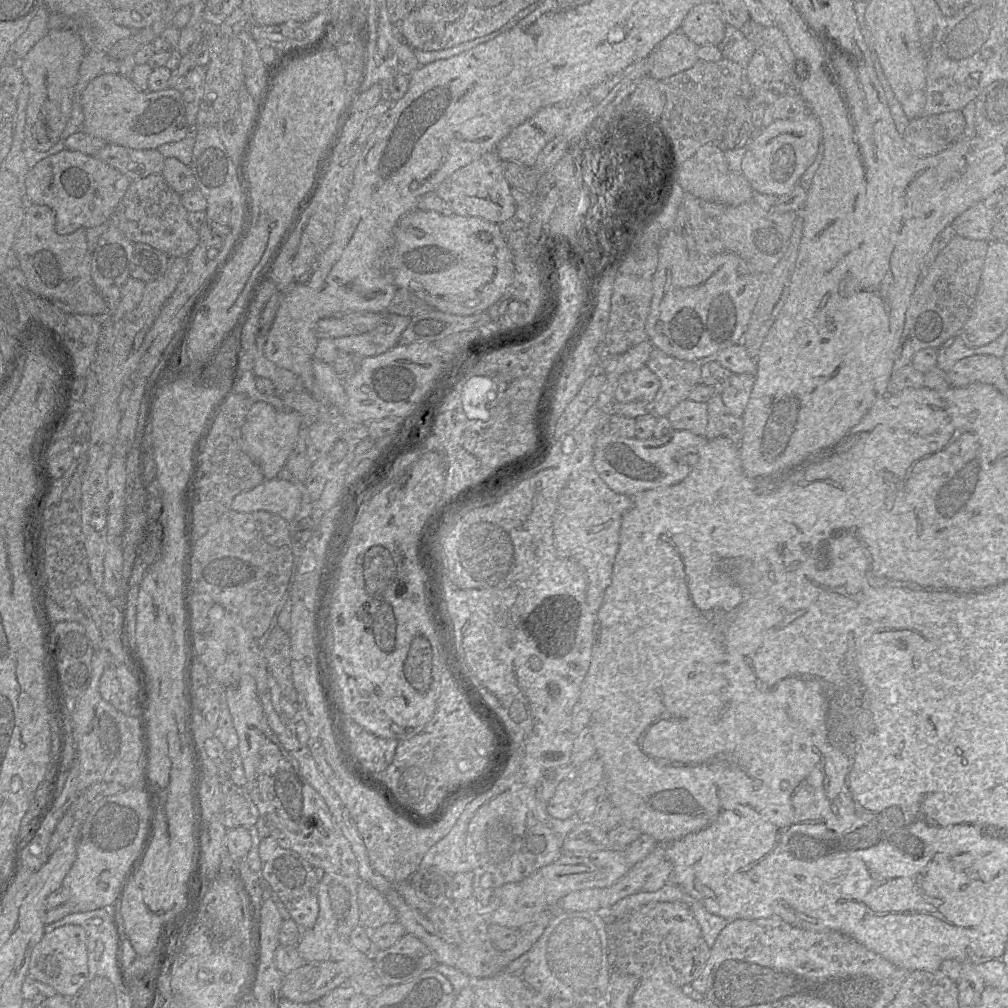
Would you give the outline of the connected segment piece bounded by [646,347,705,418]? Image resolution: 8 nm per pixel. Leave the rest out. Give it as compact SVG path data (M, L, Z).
M654 347L646 366L659 378L660 387L655 398L647 404L648 413L657 418L667 416L676 405L686 400L699 383L704 362L680 360Z

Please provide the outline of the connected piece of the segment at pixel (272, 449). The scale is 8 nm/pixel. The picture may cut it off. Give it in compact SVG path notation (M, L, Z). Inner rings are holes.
M254 402L241 429L241 448L262 469L265 479L276 478L293 452L306 419L293 410L277 410L266 402Z

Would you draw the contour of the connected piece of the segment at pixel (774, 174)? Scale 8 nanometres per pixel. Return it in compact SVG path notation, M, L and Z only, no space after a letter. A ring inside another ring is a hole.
M810 112L801 118L775 120L762 128L742 159L741 174L752 189L763 194L782 196L790 193L814 162L821 142L821 125Z

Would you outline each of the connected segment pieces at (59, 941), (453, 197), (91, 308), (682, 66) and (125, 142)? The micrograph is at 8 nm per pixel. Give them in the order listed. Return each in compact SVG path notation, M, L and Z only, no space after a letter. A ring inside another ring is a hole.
M67 924L45 933L31 952L27 974L34 980L53 987L61 996L73 996L88 977L87 939L84 928Z
M495 151L487 152L455 171L438 186L436 193L447 202L452 213L460 216L480 217L501 224L510 219L516 211L511 186L503 174L503 161Z
M32 204L25 209L12 249L19 261L28 290L60 306L68 314L98 315L108 312L105 300L91 276L91 253L85 228L61 235L55 230L55 213L46 205Z
M680 30L669 34L650 53L648 75L659 80L690 69L698 61L698 47Z
M103 74L89 82L81 95L83 130L88 135L106 143L131 149L157 149L160 145L184 139L191 133L188 126L185 105L181 93L175 88L156 92L141 91L129 79L120 74Z

